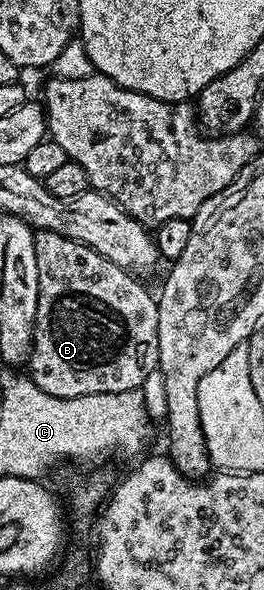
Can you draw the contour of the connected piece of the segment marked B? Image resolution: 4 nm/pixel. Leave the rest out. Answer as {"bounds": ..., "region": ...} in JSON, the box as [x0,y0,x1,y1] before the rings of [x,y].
{"bounds":[27,230,159,398],"region":[[[38,230],[33,235],[35,240],[35,264],[39,264],[39,308],[35,312],[35,332],[33,333],[33,350],[29,354],[27,373],[33,383],[47,396],[60,398],[78,398],[79,396],[95,396],[103,392],[127,392],[128,390],[141,390],[149,377],[154,377],[159,360],[159,312],[157,311],[157,298],[144,286],[140,277],[129,271],[119,268],[119,264],[111,264],[107,256],[99,256],[89,246],[82,242],[61,236],[59,232]]]}

